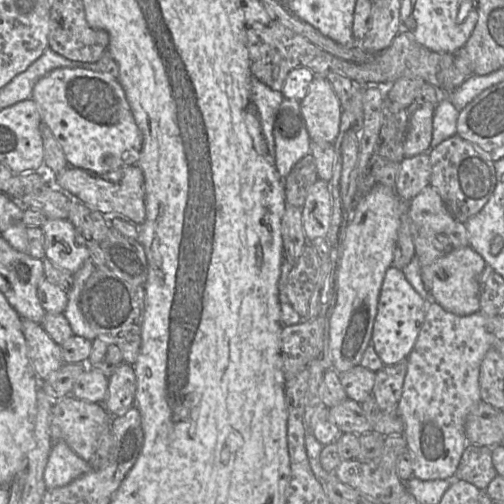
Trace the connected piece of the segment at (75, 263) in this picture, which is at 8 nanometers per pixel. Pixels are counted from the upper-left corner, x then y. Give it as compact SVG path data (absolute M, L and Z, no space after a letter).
M50 219L41 225L45 258L55 267L75 273L89 258L85 245L76 243L76 229L68 219Z

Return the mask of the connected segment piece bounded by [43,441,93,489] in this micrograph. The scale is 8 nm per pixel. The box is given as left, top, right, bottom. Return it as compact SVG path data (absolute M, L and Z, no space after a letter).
M55 441L44 470L47 489L65 486L91 470L89 462L76 455L64 441Z

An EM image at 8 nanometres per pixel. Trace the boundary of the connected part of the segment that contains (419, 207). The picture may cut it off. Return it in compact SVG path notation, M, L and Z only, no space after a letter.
M430 185L408 202L407 213L421 230L434 234L444 234L458 222L449 213L437 190Z

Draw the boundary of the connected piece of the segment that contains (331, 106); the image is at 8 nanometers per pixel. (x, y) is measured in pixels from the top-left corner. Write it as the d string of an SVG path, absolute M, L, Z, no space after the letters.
M315 76L309 84L300 110L311 141L334 144L340 131L342 105L324 76Z

